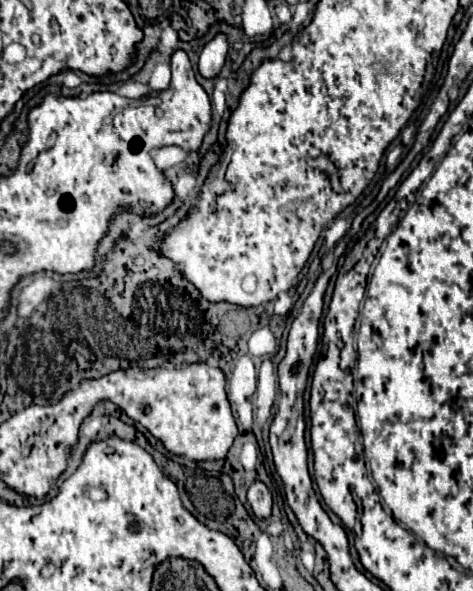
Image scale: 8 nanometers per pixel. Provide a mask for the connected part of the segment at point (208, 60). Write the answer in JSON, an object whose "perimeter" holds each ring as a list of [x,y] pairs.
{"perimeter":[[[220,32],[210,42],[206,42],[200,52],[200,60],[198,60],[200,74],[204,78],[218,76],[226,62],[226,52],[228,52],[228,36]]]}

